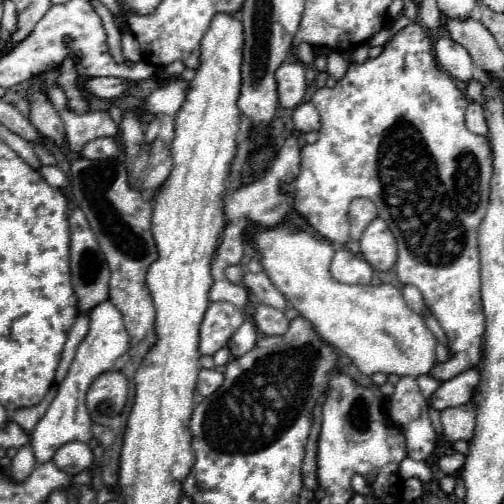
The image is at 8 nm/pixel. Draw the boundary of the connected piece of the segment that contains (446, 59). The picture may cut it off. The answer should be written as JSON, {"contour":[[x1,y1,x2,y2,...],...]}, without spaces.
{"contour":[[440,36,434,44,434,56,436,56,438,66,444,72,448,72,452,78,460,82,468,82,472,78,474,62,470,54,460,44,456,44,452,38]]}

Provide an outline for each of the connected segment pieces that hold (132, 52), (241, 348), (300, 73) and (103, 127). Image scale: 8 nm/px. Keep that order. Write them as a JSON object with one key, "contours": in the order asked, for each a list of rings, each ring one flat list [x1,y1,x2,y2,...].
{"contours":[[[130,32,122,34,122,52,124,52,124,58,126,60,132,60,132,62,140,62,142,60,140,46,138,46,136,38]],[[248,318,248,320,236,330,236,334,230,338,228,348,230,348,230,352,232,352,234,358,240,358,240,356,244,356,248,350,252,350,252,348,256,346,256,340,258,340,256,324,252,322,252,318]],[[286,62,276,70,278,98,284,108,296,108,306,94,304,66,298,62]],[[50,88,48,98,54,104,54,108,60,112,60,118,64,120,66,126,66,140,72,150,80,152,82,146,94,138,100,136,116,136,118,134,118,124,110,118,108,112,84,112,84,114,74,114,70,112,66,104,66,96,60,88]]]}

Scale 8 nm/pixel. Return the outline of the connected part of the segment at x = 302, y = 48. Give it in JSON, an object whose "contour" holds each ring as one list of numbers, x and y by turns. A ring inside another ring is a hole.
{"contour":[[301,43,297,47,297,56,301,63,303,64,311,64,315,60,315,53,311,45,307,43]]}

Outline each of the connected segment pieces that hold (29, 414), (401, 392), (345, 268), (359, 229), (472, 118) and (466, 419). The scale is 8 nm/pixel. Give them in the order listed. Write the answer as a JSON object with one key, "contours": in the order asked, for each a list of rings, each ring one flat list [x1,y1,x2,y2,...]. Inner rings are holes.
{"contours":[[[56,384,50,388,50,392,44,396,44,400,40,402,40,404,36,404,36,406,30,406,30,408,20,408,20,410,16,410,14,414,12,414,12,420,14,422,18,422,28,434,34,430,34,426,36,426,36,422,44,416,44,412,46,412,46,408,50,406,50,402,52,402,52,398,56,396]],[[404,376,390,398,390,420,400,428,408,444,408,456,426,460,436,448,436,432,428,418,428,402,422,396,416,378]],[[348,248,336,250,330,272,338,282,344,284,370,284,372,266,358,254,352,254]],[[356,198,350,204,350,238,360,240,360,234,366,230,368,222,376,218,376,206,368,198]],[[470,102,466,108,466,128,474,134,488,134,486,128,486,116,484,116,484,108,478,102]],[[472,402,458,408,446,408,444,412,440,412,440,418,442,418,444,438,448,442,472,440,472,434,474,434,474,404]]]}

